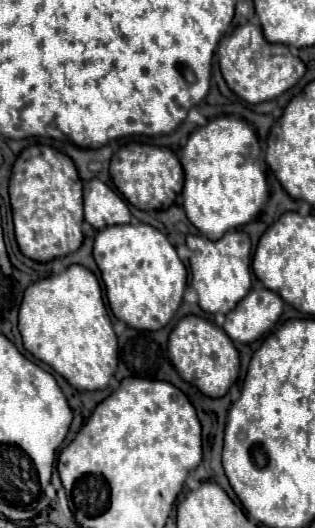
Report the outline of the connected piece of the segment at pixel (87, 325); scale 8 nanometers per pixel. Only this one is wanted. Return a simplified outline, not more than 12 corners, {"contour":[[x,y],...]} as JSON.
{"contour":[[81,264],[33,282],[25,350],[77,390],[107,388],[117,336]]}

